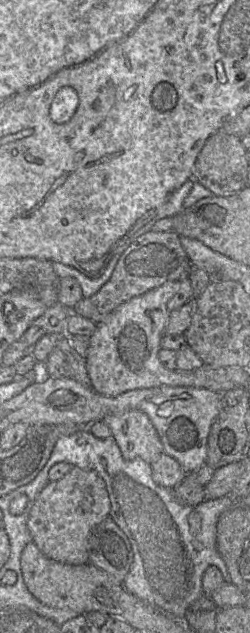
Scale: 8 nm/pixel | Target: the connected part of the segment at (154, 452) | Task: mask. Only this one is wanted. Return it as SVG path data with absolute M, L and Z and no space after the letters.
M129 410L110 414L102 421L109 427L124 459L141 458L151 464L163 453L157 432L144 412Z

